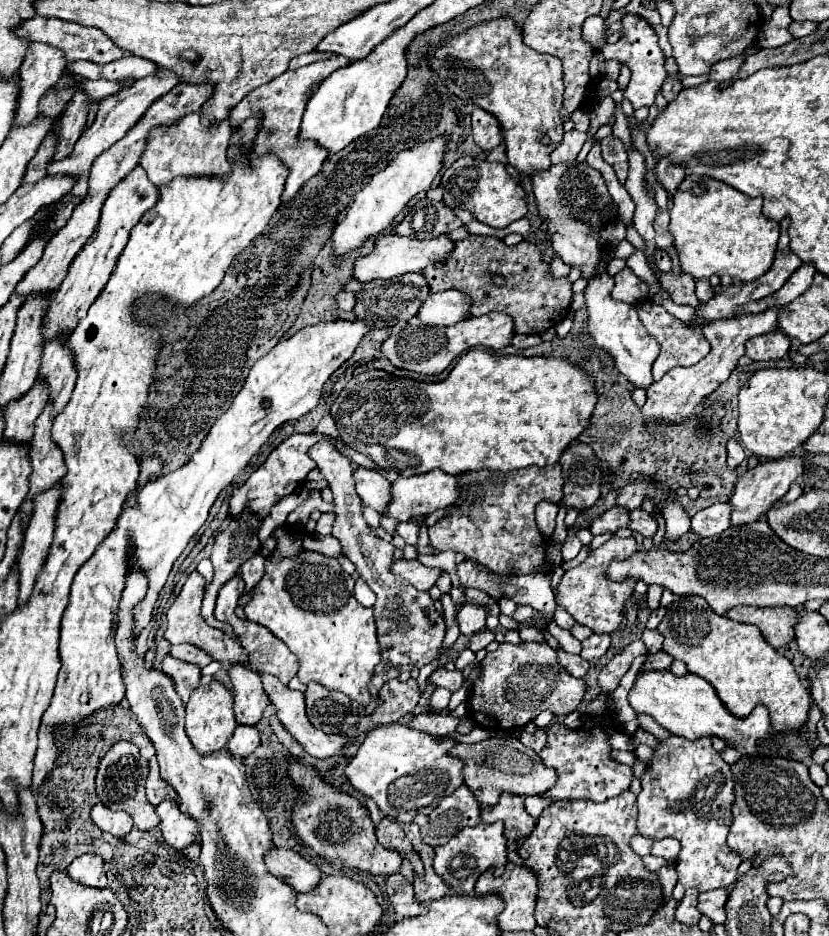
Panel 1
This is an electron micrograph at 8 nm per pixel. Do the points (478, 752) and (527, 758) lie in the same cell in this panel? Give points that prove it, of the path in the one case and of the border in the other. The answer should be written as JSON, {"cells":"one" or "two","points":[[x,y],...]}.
{"cells":"one","points":[[502,748]]}

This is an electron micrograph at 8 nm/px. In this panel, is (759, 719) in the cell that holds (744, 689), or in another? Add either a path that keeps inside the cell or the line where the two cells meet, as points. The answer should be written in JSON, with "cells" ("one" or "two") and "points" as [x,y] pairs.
{"cells":"two","points":[[735,715],[743,718],[749,715],[757,705],[765,705],[770,710],[772,728],[775,731]]}

